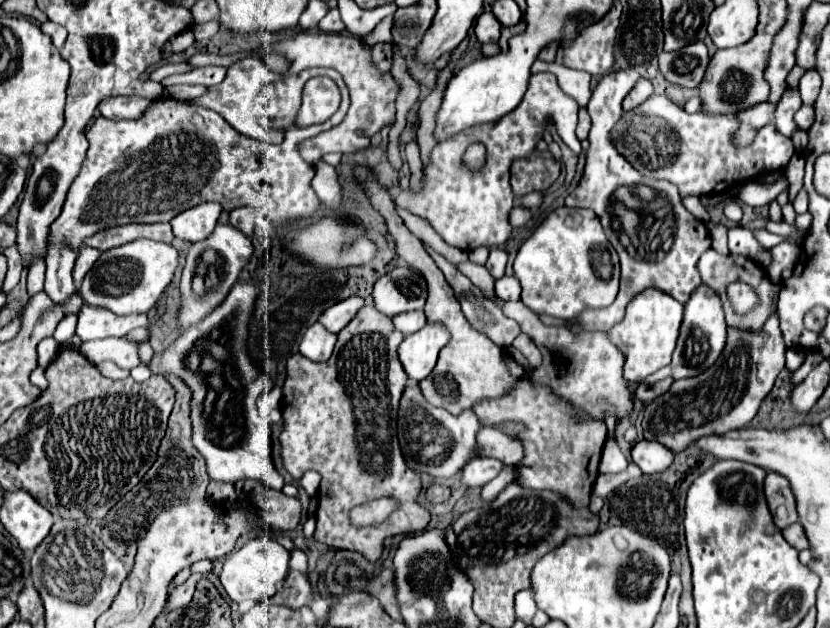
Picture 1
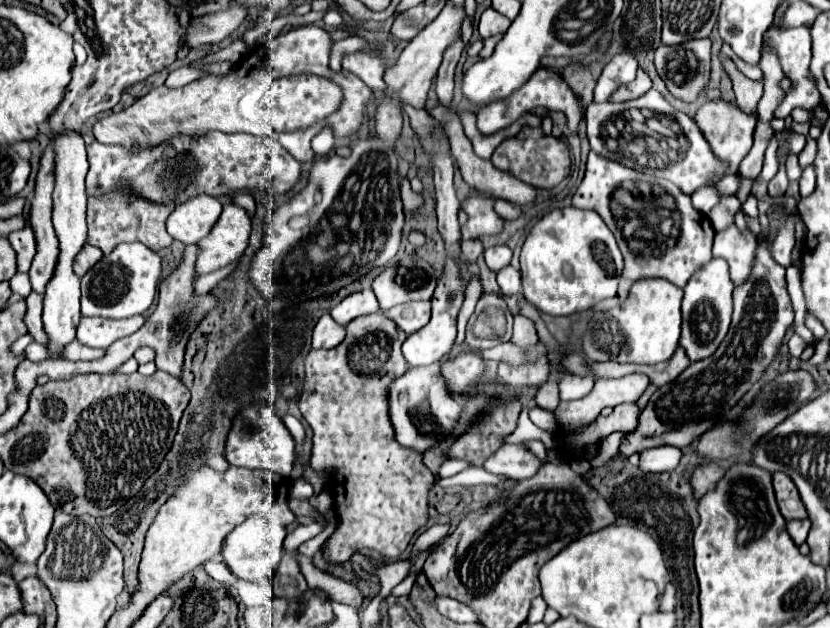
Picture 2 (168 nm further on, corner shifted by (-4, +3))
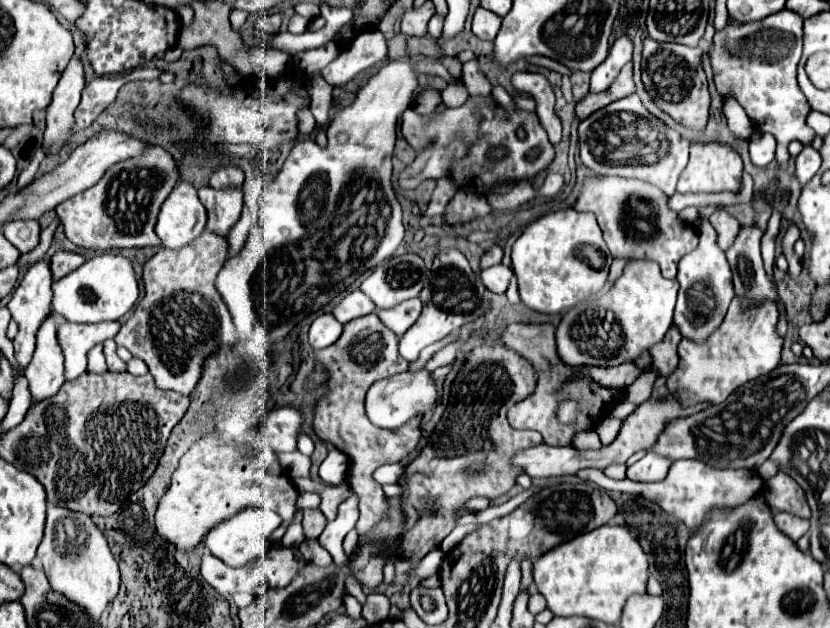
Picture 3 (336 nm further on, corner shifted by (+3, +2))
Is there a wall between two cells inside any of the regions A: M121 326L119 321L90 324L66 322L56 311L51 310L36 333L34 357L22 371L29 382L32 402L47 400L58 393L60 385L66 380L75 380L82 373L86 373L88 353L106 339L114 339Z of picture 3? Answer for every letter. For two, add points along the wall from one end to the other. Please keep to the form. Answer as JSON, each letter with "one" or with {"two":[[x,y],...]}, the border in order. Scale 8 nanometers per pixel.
{"A":{"two":[[62,320],[58,324],[57,335],[63,354],[63,375],[66,379]]}}

